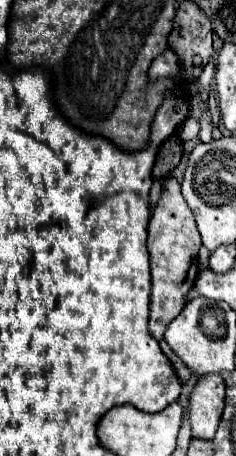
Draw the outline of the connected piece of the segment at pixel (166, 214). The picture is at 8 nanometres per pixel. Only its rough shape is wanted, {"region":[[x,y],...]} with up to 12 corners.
{"region":[[175,176],[149,220],[149,332],[163,340],[199,276],[201,236]]}

